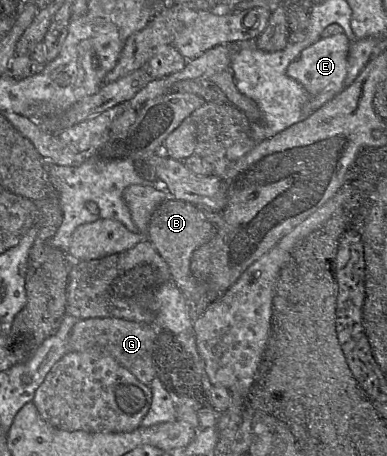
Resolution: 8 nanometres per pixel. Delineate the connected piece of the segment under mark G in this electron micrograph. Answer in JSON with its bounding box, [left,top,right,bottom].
[69,318,160,385]

